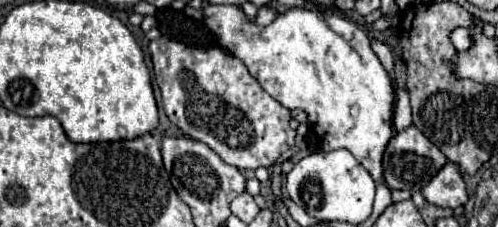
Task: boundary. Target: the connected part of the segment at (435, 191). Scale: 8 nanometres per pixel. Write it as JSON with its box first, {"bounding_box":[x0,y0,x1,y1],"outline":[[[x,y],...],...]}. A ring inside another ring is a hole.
{"bounding_box":[423,162,467,208],"outline":[[[447,162],[439,174],[423,188],[423,196],[435,206],[457,208],[467,202],[467,188],[459,170]]]}

